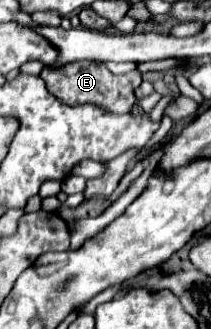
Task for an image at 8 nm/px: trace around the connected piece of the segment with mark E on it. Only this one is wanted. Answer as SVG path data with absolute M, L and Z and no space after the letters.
M86 59L66 63L62 67L44 65L40 77L44 79L48 91L60 103L66 103L70 107L76 107L76 105L82 105L82 103L92 103L92 105L98 105L98 107L110 111L110 113L128 113L130 103L136 101L134 89L140 87L140 83L142 83L142 75L138 71L126 73L126 75L112 75L106 65L102 65L98 61L86 61Z

